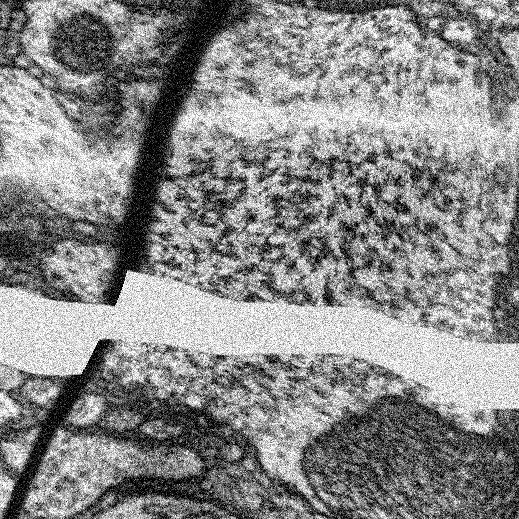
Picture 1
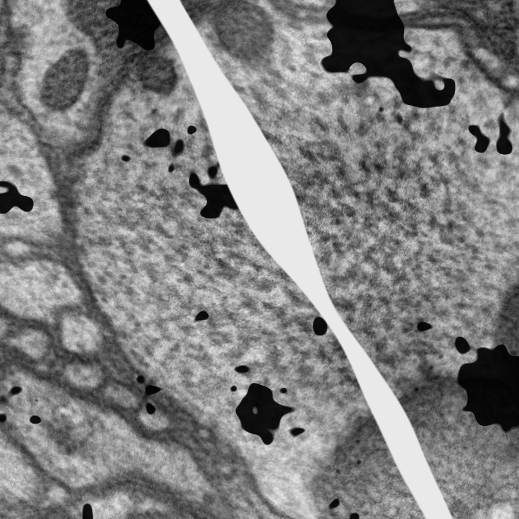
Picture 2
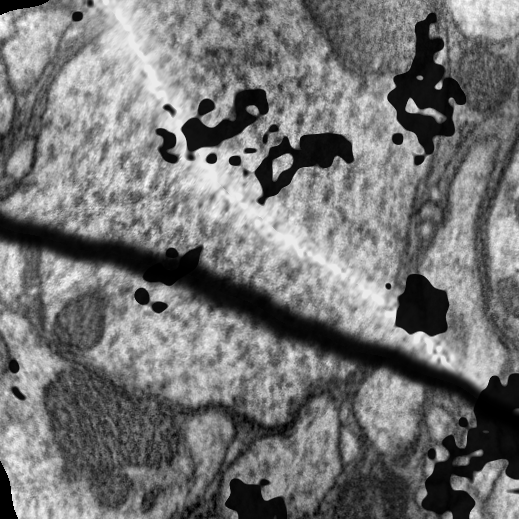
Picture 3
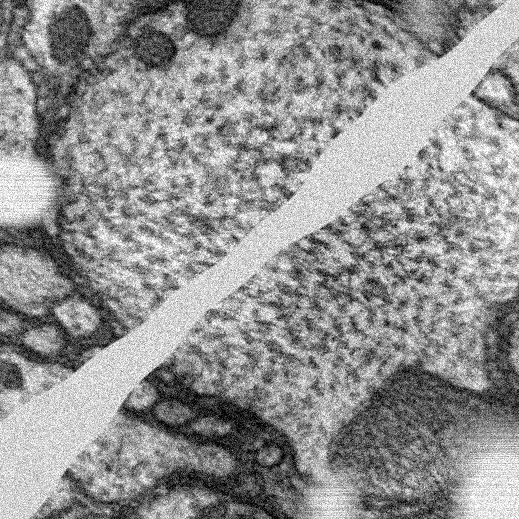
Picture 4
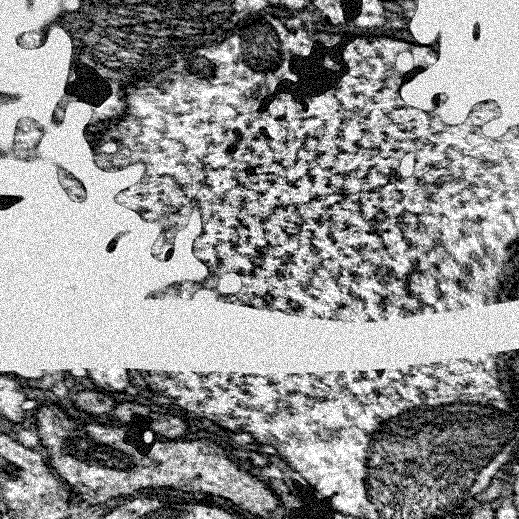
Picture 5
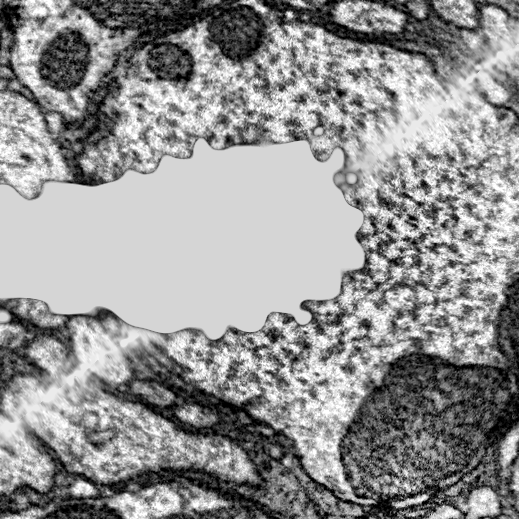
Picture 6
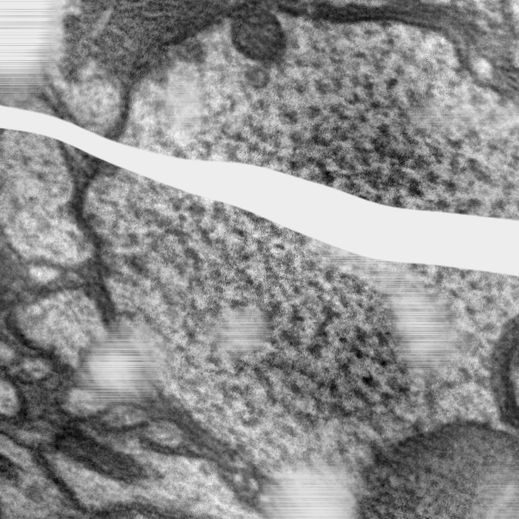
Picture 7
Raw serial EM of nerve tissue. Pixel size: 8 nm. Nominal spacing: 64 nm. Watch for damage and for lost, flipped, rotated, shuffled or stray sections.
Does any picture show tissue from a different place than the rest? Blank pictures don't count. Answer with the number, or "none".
none

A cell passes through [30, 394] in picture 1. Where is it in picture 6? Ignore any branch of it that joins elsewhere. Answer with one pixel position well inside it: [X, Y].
[10, 336]

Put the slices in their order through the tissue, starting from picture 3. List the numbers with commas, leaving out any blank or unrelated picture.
3, 7, 5, 2, 6, 1, 4

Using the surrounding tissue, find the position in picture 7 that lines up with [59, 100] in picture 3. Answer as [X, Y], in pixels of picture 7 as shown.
[515, 116]

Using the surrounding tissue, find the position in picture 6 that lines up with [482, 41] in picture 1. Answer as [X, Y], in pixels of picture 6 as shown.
[517, 97]

